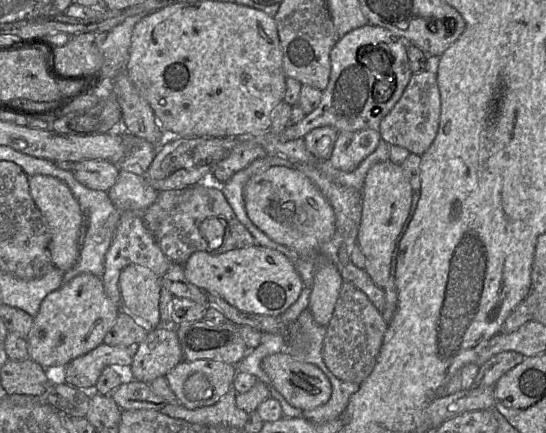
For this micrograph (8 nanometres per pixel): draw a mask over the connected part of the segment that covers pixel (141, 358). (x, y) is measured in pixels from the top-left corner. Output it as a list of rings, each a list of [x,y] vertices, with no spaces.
[[[157,327],[136,346],[136,353],[126,376],[149,384],[160,376],[166,376],[183,360],[176,329]]]

